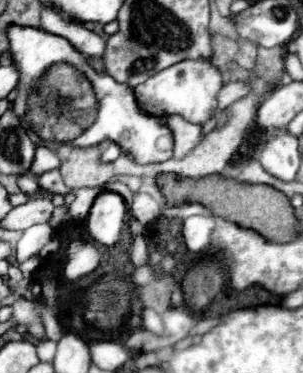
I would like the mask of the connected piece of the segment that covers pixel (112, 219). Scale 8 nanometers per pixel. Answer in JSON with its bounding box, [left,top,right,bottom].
[85,189,127,247]

